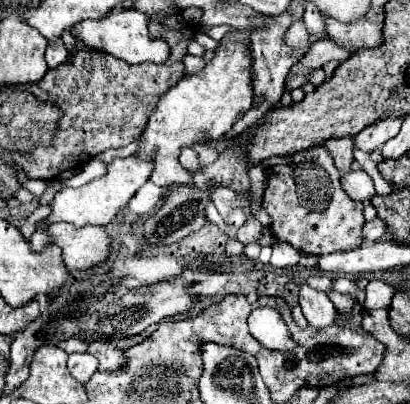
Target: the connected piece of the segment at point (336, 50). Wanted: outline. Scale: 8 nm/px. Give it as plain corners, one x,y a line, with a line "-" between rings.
316,41
312,45
312,49
290,69
288,77
286,77
286,87
288,89
296,89
296,87
302,87
304,83
308,83
308,79
304,79
312,69
320,69
322,65
326,65
328,61
346,61
352,53
342,47
342,45
336,45
334,41

